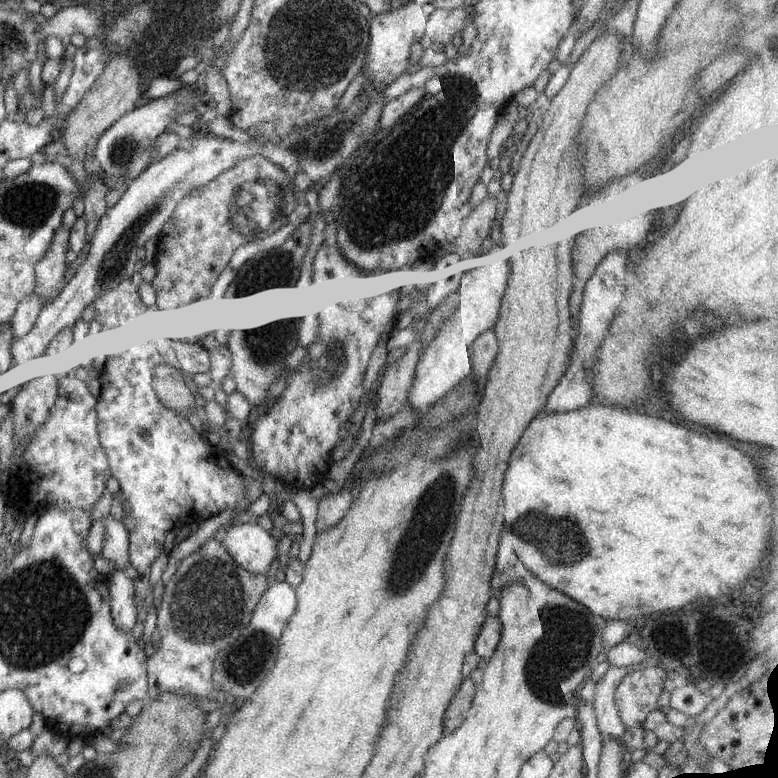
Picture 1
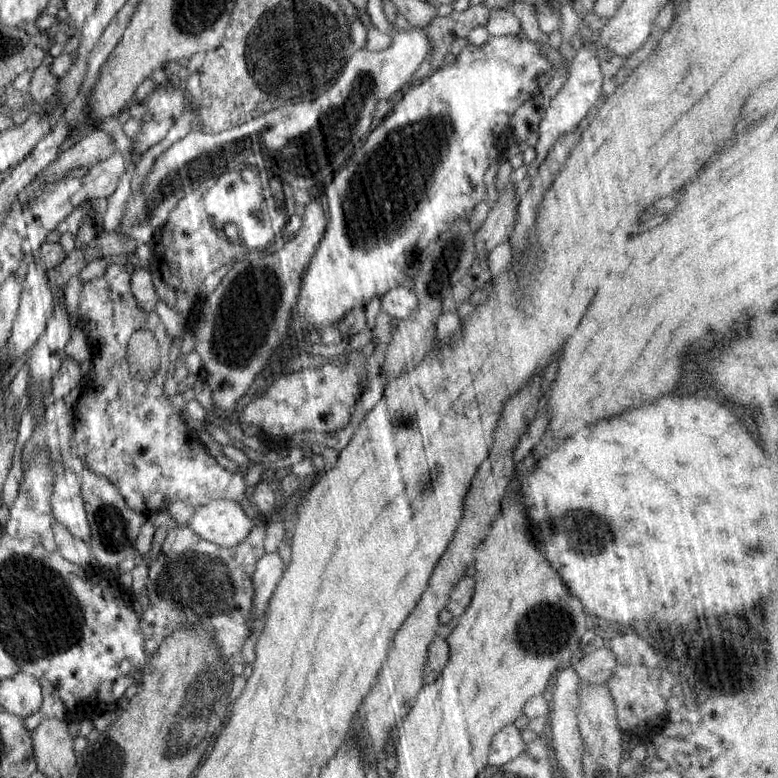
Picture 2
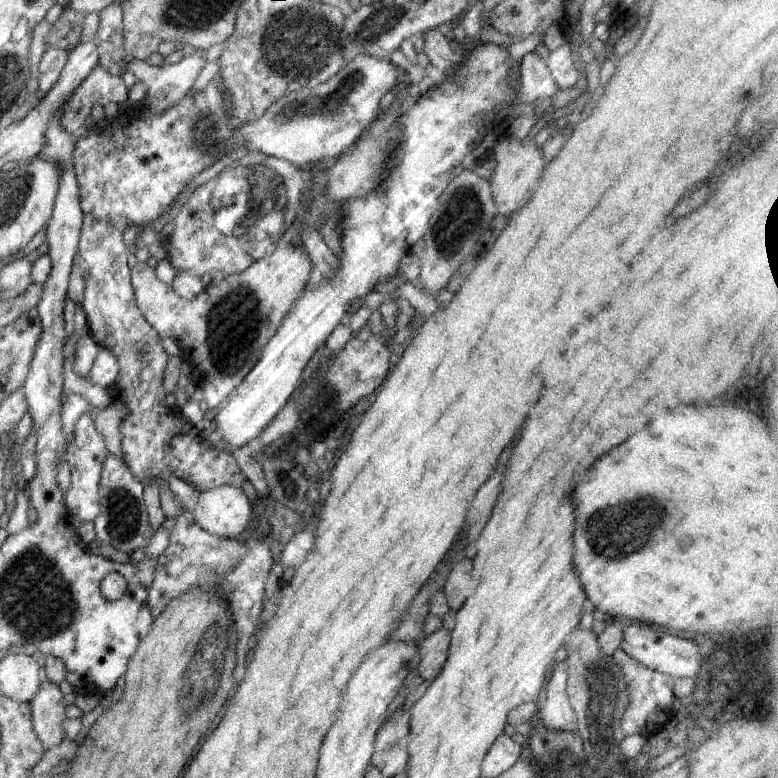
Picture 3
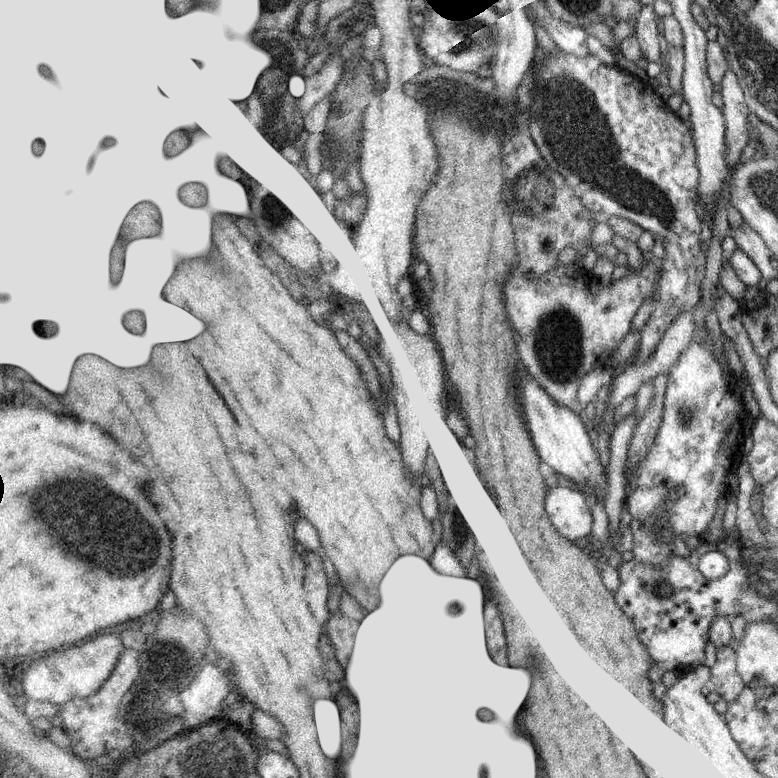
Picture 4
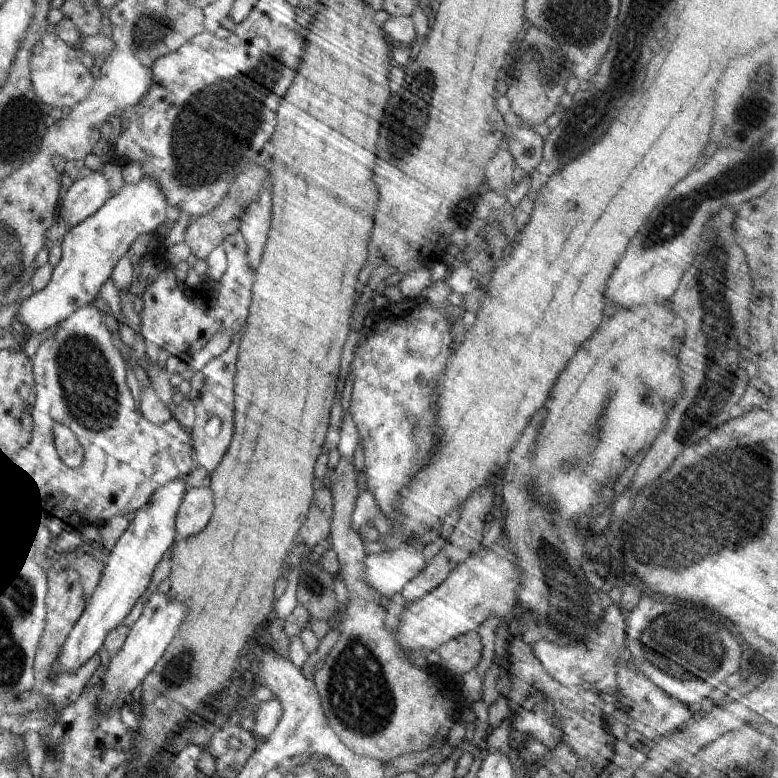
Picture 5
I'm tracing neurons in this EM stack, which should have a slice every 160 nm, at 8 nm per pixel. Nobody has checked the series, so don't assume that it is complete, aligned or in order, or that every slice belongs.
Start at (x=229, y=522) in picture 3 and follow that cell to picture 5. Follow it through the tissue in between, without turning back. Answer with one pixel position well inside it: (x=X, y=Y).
(x=195, y=508)

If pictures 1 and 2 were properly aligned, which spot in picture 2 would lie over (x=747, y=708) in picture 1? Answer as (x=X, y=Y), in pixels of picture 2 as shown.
(x=748, y=718)

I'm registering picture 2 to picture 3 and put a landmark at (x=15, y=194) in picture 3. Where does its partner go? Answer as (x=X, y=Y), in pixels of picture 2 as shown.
(x=14, y=196)

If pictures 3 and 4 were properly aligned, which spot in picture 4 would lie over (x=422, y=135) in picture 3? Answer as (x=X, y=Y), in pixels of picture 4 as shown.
(x=358, y=129)

